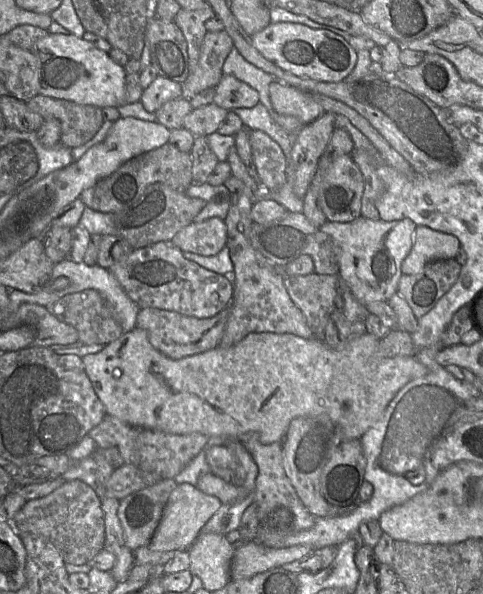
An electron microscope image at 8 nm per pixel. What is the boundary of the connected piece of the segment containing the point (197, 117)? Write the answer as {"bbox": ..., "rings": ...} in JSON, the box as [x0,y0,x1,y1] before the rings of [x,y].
{"bbox":[183,103,228,137],"rings":[[[215,103],[201,108],[193,109],[183,123],[183,127],[192,132],[196,137],[208,137],[218,131],[221,122],[228,114],[228,110]]]}

